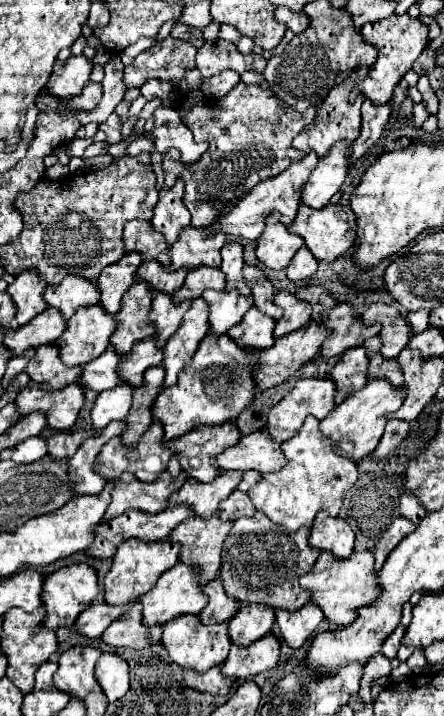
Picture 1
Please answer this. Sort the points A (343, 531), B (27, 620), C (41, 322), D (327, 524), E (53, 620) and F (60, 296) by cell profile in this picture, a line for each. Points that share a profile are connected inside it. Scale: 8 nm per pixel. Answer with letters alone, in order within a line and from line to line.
A D
B
C
E
F

